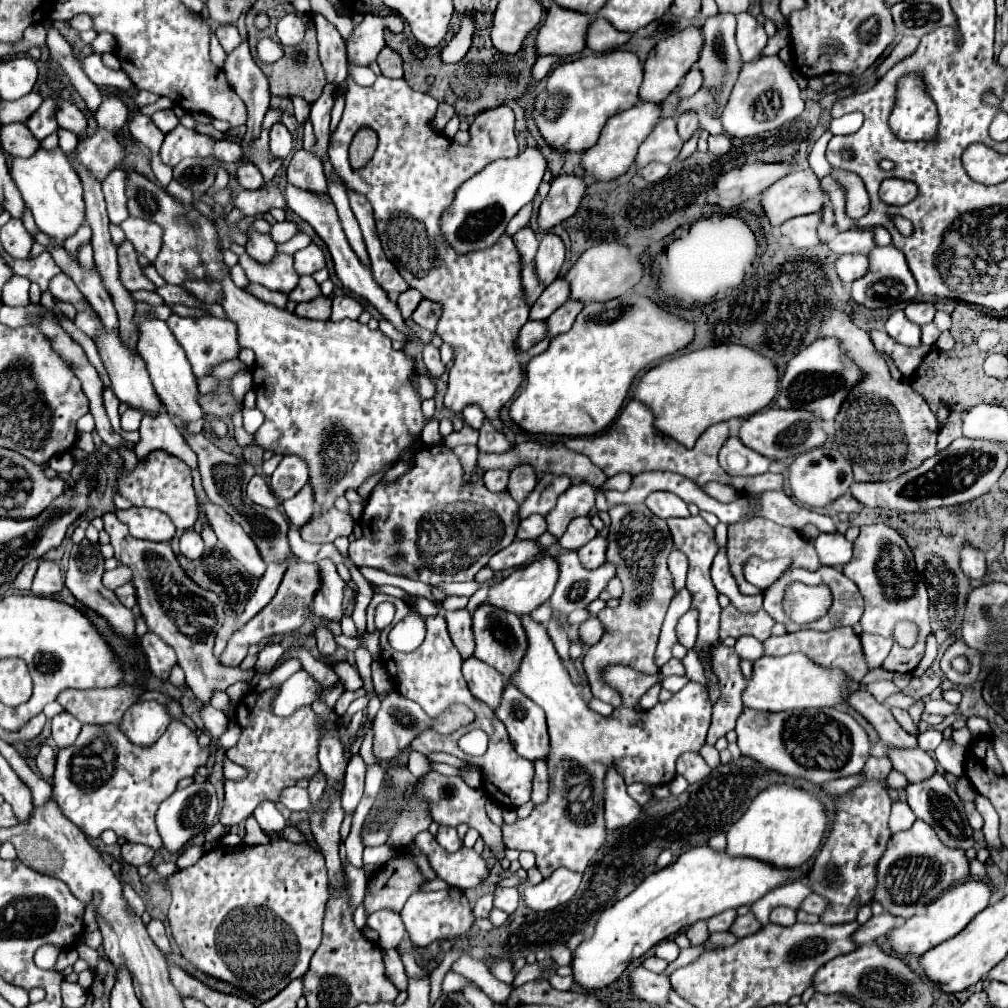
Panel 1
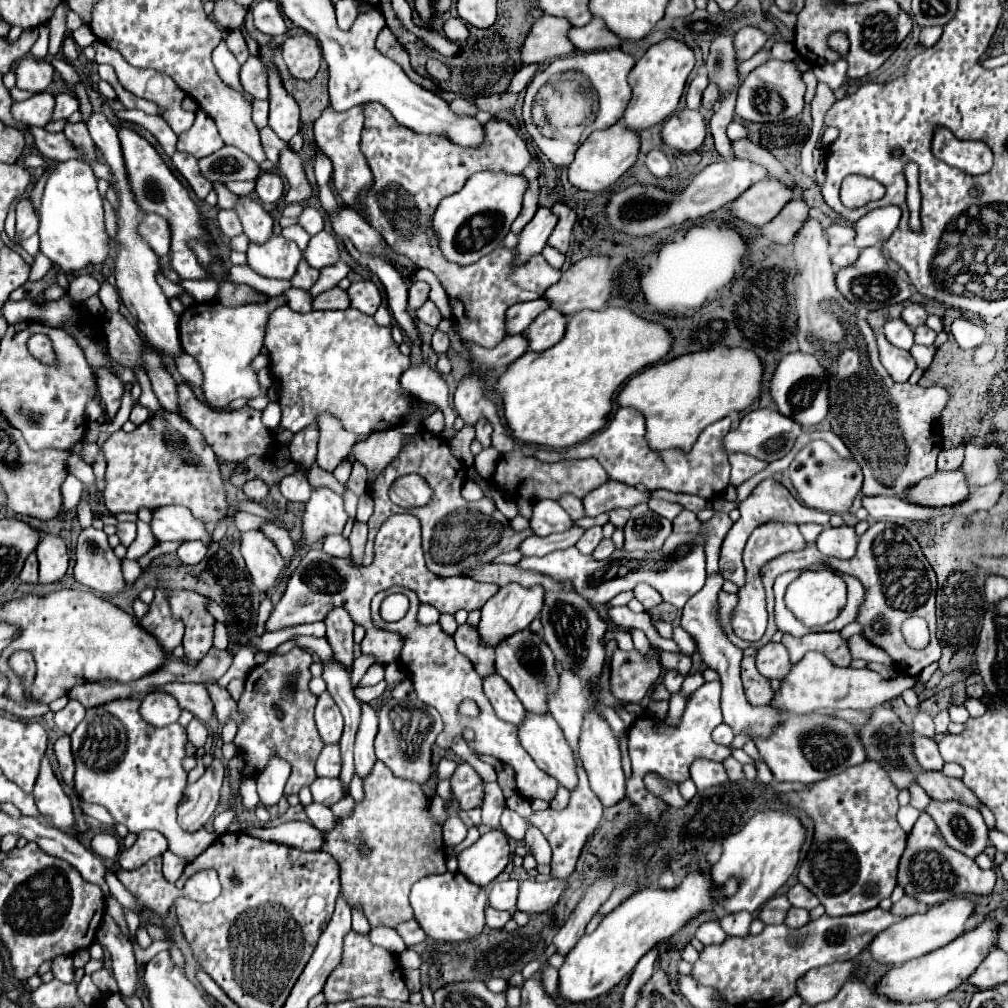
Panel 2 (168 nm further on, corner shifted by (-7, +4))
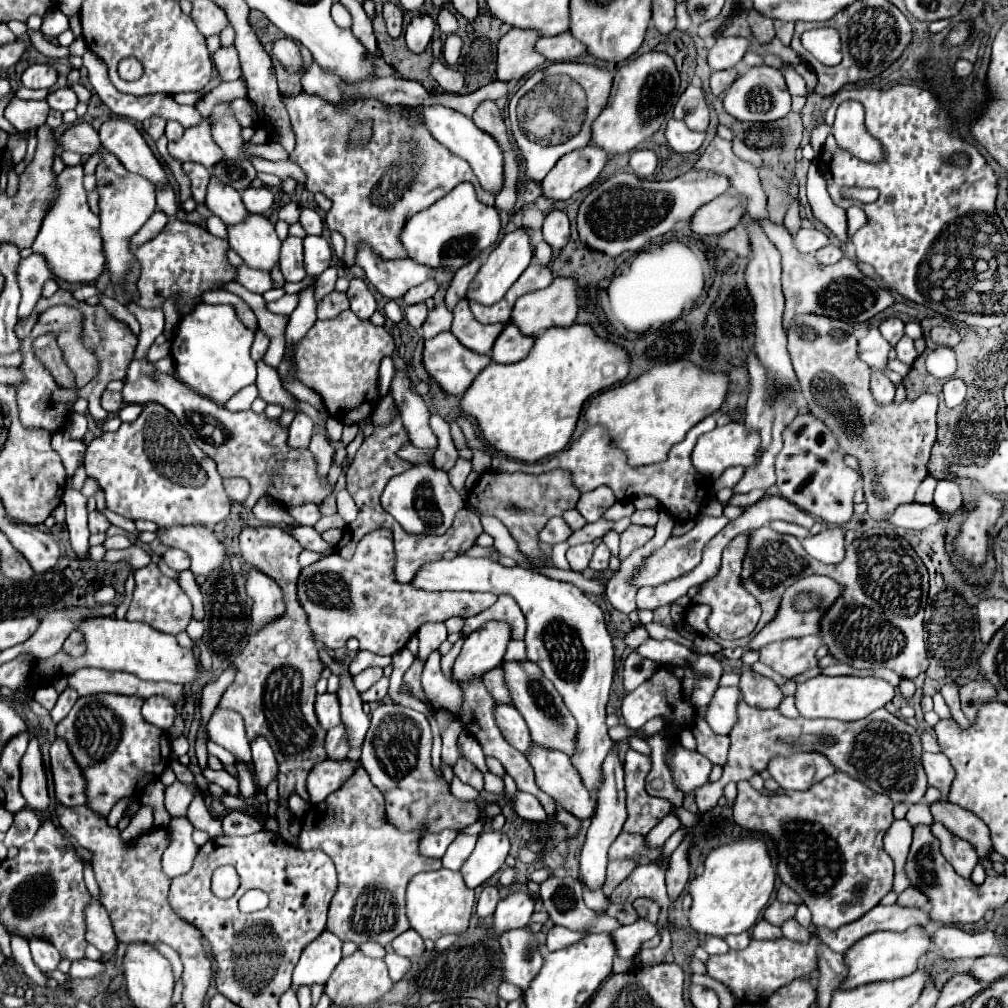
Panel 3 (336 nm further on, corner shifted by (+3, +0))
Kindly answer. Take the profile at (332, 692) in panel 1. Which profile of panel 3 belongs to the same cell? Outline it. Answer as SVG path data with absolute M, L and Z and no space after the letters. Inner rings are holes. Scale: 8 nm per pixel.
M359 651L351 663L349 663L349 671L351 675L355 677L357 673L361 673L363 669L369 669L369 667L387 667L391 663L391 657L381 657L381 655L375 655L375 653L369 653L369 651Z

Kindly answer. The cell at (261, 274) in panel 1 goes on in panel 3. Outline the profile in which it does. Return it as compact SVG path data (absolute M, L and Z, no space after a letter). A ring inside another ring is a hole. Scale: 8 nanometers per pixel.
M251 215L245 223L229 229L229 245L237 251L243 263L251 269L271 271L279 263L281 239L275 233L275 227L263 215Z

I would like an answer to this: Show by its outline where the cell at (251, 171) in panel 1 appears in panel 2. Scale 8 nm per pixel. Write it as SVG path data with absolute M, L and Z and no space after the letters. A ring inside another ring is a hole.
M269 171L269 173L261 173L257 177L257 187L255 187L255 193L257 197L263 201L263 203L277 203L281 197L283 197L283 179Z

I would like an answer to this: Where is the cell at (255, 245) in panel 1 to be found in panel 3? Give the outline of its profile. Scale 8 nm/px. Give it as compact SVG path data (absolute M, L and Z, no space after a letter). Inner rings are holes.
M213 177L209 181L209 191L207 191L205 205L225 225L239 225L251 215L247 211L247 207L243 205L241 195L233 187L229 187L225 183L217 183L217 179L213 179Z

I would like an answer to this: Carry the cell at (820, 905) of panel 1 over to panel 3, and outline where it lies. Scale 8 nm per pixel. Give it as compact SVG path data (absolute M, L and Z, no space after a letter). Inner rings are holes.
M781 885L781 887L779 887L777 899L779 899L781 903L801 903L801 897L799 897L791 887L787 887L787 885Z

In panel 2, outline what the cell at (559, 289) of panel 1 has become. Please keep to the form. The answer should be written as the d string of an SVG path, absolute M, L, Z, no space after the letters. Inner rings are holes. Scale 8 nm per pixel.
M543 299L527 301L527 303L517 303L507 309L507 335L517 335L527 327L541 311L547 309L547 303Z

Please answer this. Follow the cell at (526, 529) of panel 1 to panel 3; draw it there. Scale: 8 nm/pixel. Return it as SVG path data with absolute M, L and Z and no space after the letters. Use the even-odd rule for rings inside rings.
M553 517L553 519L549 519L547 525L539 531L539 541L541 541L541 543L555 545L555 543L565 541L571 533L573 533L571 527L569 527L561 517Z

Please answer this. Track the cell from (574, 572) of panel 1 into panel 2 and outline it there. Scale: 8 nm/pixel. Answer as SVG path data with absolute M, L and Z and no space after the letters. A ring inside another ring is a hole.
M671 533L663 543L663 551L623 551L617 549L611 557L597 561L591 555L579 553L577 547L569 547L563 551L555 551L545 557L523 557L519 567L535 569L545 575L551 575L557 581L571 581L579 595L589 599L593 605L609 603L617 593L631 591L639 583L647 583L655 587L663 599L677 609L683 609L687 599L691 599L705 583L705 551L703 551L703 535L679 535Z

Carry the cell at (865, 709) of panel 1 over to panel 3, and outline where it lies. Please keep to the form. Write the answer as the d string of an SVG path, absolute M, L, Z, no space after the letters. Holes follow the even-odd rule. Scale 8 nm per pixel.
M923 753L921 763L923 763L923 769L927 773L929 785L939 787L943 791L943 797L941 799L947 801L947 793L949 793L953 775L955 775L949 759L945 755L941 755L941 753Z

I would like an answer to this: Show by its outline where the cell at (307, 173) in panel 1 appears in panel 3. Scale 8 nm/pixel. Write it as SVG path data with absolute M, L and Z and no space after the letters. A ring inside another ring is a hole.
M365 241L357 243L357 253L355 253L355 265L359 265L367 281L375 285L375 289L387 297L387 299L399 299L403 297L411 287L425 283L434 275L439 288L446 287L453 271L437 271L429 265L415 263L411 259L401 259L401 261L389 261L381 259Z

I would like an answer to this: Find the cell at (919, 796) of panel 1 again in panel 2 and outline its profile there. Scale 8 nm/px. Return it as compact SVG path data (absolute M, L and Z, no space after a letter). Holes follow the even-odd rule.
M931 801L927 813L937 823L949 847L975 859L989 845L989 829L979 811L961 803Z

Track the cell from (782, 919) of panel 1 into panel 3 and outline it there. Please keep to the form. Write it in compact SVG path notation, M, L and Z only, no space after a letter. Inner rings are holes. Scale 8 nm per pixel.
M789 919L781 925L781 931L787 939L793 939L793 941L805 941L809 939L809 931L805 927L801 927L795 919Z

